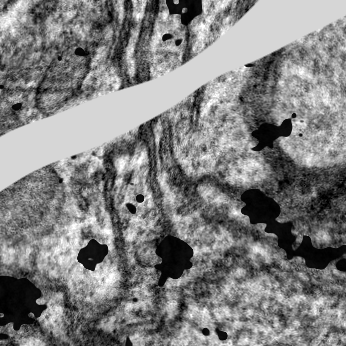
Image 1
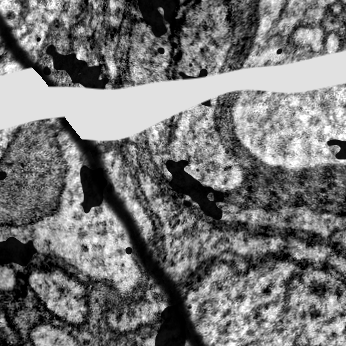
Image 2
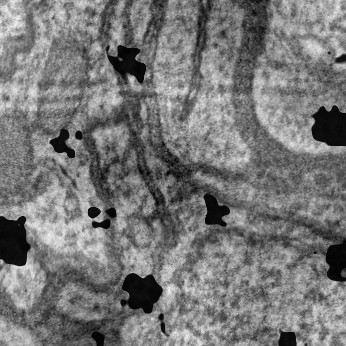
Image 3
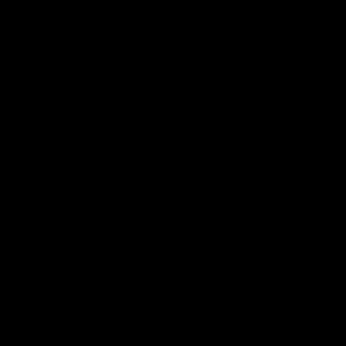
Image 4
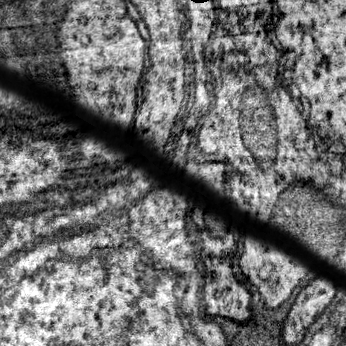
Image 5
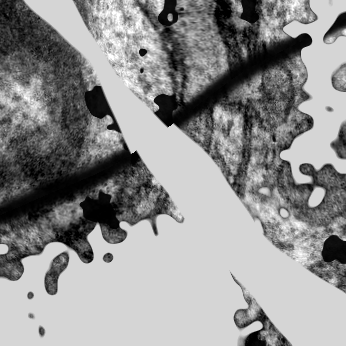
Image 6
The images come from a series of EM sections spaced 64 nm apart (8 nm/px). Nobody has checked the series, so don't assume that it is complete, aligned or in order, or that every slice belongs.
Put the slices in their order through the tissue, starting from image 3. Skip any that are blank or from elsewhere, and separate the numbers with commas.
3, 2, 1, 5, 6

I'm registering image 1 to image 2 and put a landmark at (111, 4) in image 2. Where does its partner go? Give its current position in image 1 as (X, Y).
(133, 0)

